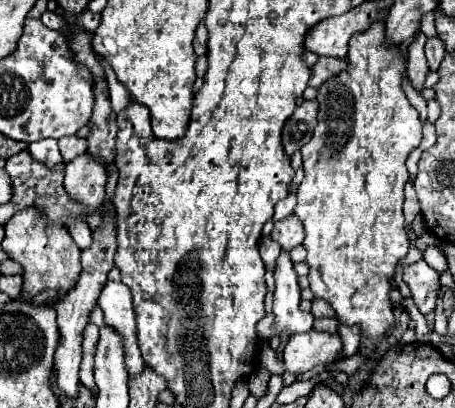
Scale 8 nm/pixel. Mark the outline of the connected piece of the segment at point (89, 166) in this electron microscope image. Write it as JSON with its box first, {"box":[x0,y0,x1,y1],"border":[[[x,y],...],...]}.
{"box":[64,152,106,214],"border":[[[90,152],[80,154],[74,162],[66,164],[64,188],[66,192],[88,206],[88,214],[96,212],[104,200],[106,186],[106,166],[90,158]]]}

